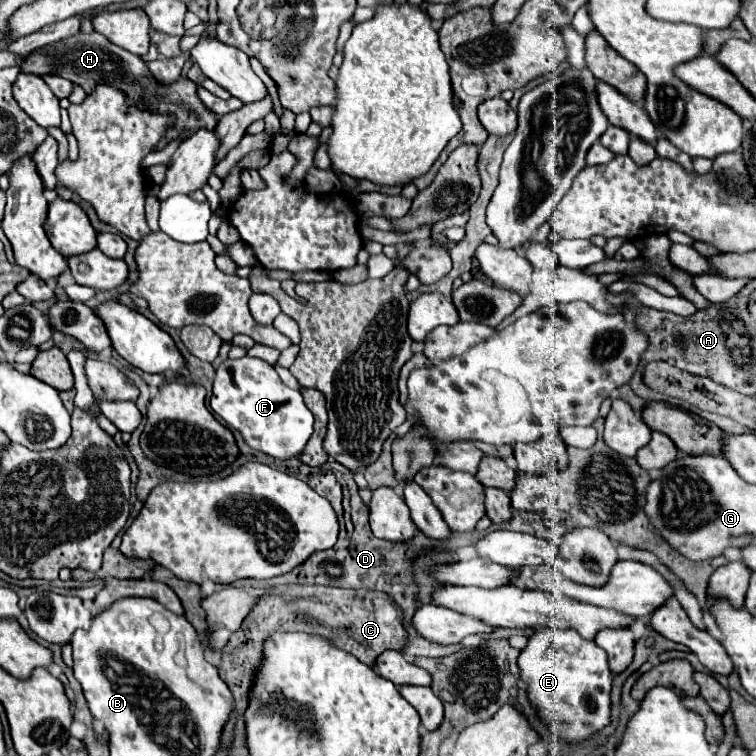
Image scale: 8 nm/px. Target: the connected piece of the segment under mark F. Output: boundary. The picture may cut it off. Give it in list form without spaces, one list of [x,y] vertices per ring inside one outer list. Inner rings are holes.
[[[244,356],[240,360],[224,360],[216,370],[210,406],[230,428],[240,430],[254,450],[274,458],[298,456],[312,434],[314,416],[306,408],[302,394],[288,388],[274,366],[260,358]]]

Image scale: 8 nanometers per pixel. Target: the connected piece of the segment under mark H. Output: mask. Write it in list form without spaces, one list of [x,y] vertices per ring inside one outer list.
[[[98,32],[94,34],[76,34],[72,38],[54,42],[50,46],[44,46],[44,50],[40,54],[32,54],[26,58],[26,62],[20,66],[22,72],[32,72],[36,76],[44,76],[44,74],[58,74],[62,78],[68,78],[70,82],[80,84],[86,92],[92,90],[94,84],[114,84],[118,88],[122,88],[128,94],[128,100],[136,106],[140,106],[142,110],[150,110],[150,112],[172,112],[176,116],[176,126],[172,130],[168,130],[168,136],[156,146],[162,148],[168,140],[176,138],[182,130],[190,130],[196,132],[198,128],[208,128],[212,130],[218,120],[212,112],[208,112],[204,108],[204,104],[198,100],[196,96],[196,86],[190,80],[180,78],[176,84],[164,88],[160,86],[152,74],[148,72],[144,60],[136,54],[130,54],[118,46],[114,46],[112,42],[108,42],[106,38],[102,38]]]

